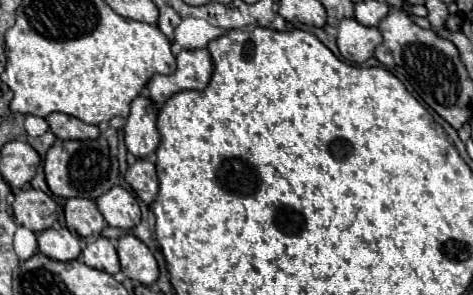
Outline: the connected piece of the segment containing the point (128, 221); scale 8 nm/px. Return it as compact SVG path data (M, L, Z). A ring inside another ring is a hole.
M113 186L109 192L101 194L97 198L97 208L107 220L107 224L115 228L127 230L127 228L137 226L141 220L137 198L121 186Z

